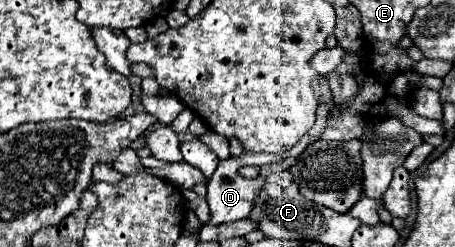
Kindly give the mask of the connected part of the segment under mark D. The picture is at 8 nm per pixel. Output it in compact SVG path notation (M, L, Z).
M244 152L242 156L230 156L226 160L220 160L214 176L208 180L208 192L206 192L206 202L210 204L210 220L208 224L218 226L218 224L226 224L226 222L234 222L234 220L242 220L248 216L250 208L252 208L252 200L258 192L258 188L262 188L262 178L242 178L238 174L238 168L244 165L269 165L280 160L280 154L272 153L255 153Z

